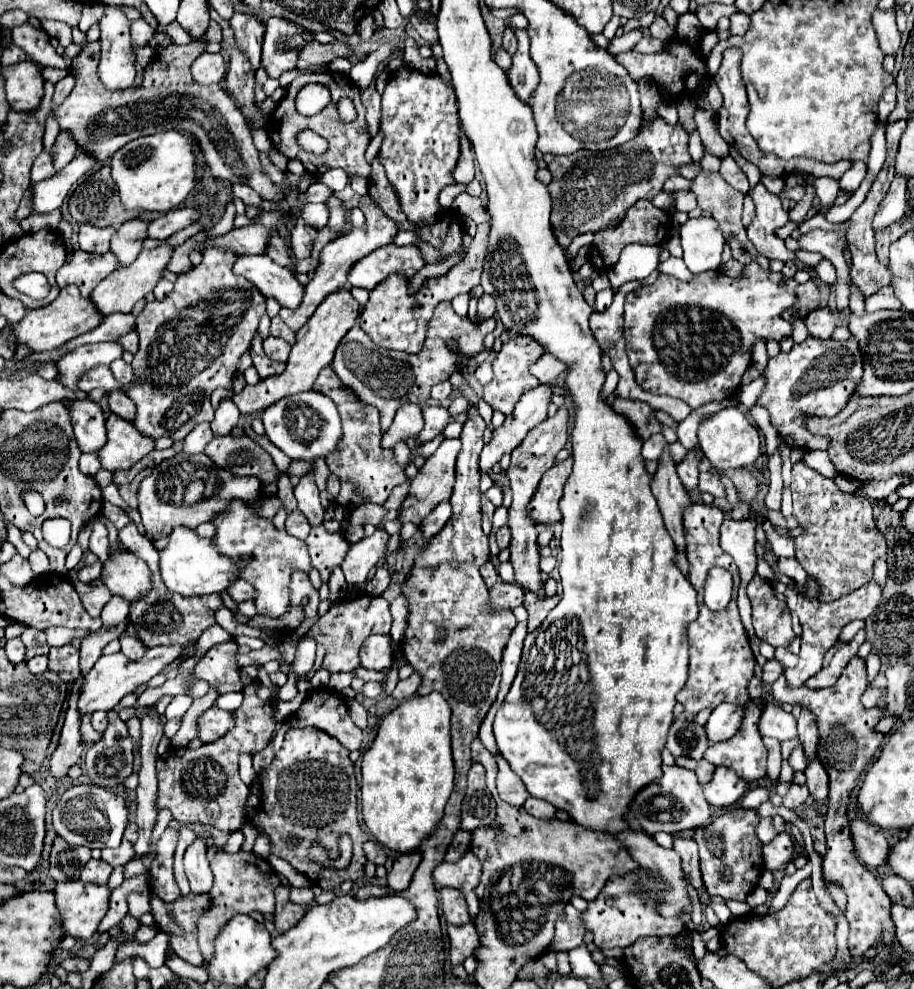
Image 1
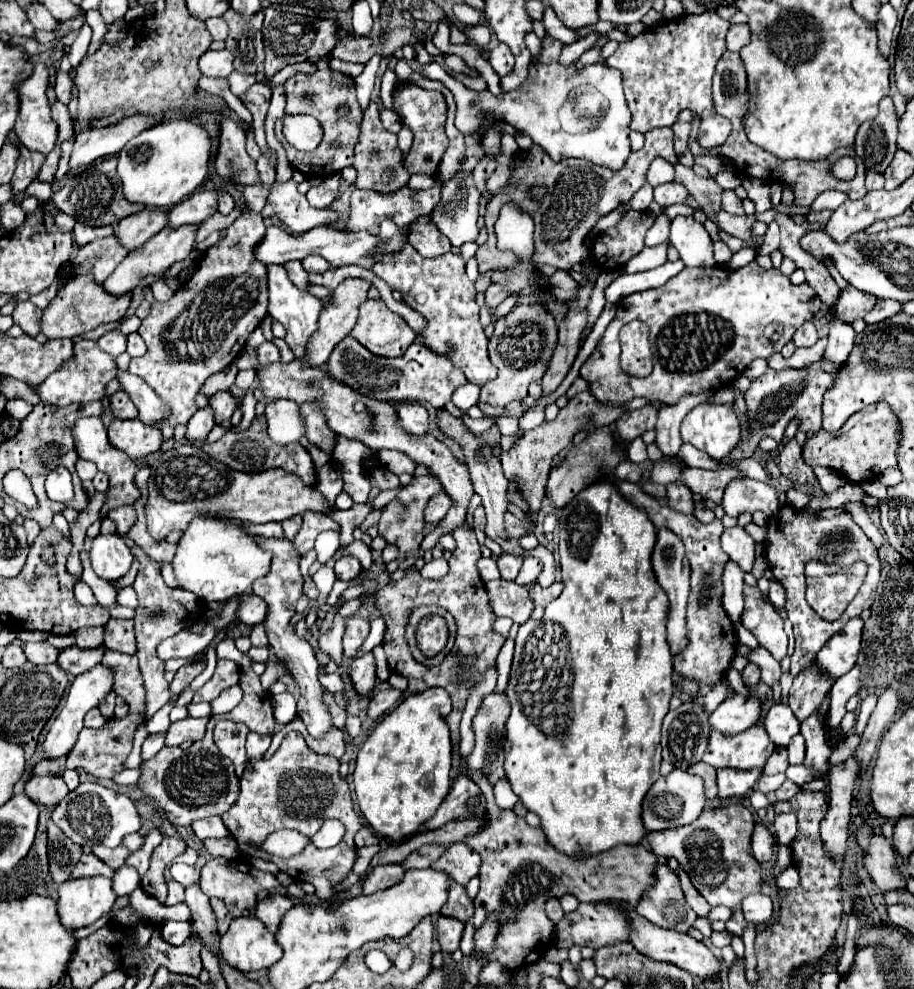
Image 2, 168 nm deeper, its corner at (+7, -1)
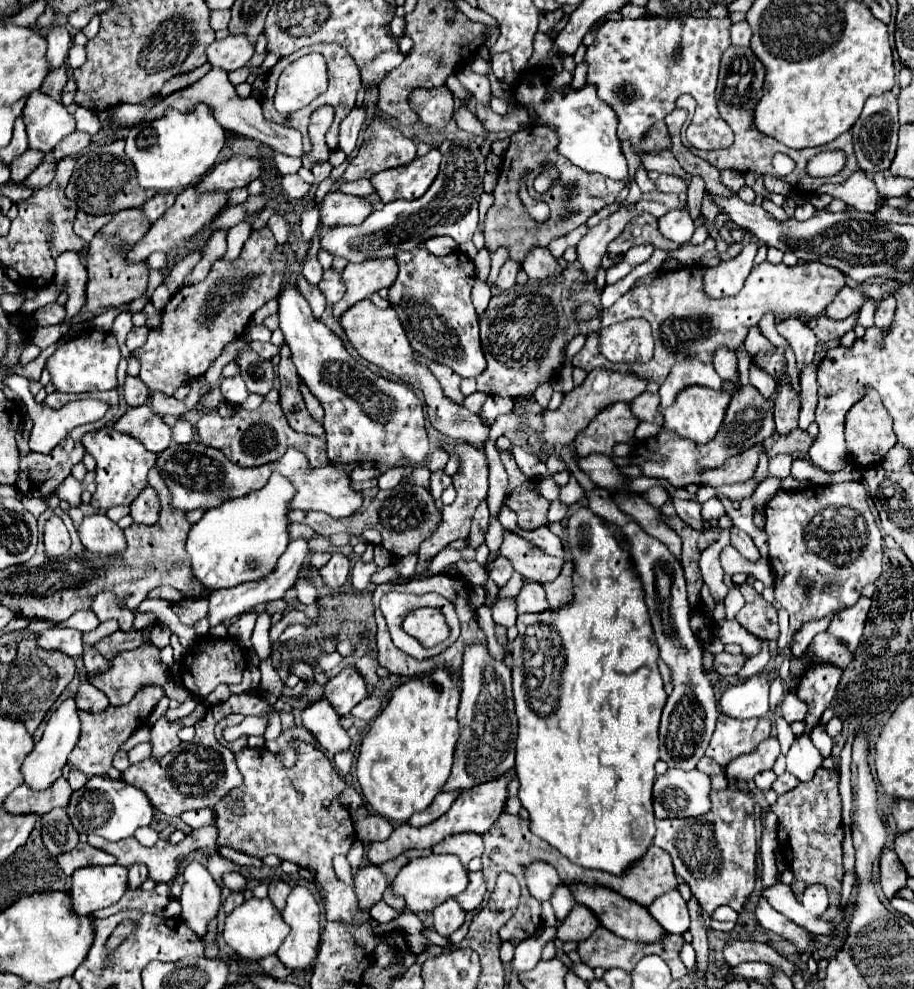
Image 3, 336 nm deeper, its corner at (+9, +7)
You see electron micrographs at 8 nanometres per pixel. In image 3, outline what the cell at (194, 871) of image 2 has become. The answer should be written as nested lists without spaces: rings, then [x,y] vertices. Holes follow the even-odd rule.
[[[187,863],[185,869],[185,887],[181,895],[181,919],[183,923],[195,931],[195,935],[205,935],[209,919],[215,919],[221,907],[221,887],[211,879],[209,871],[197,863]]]

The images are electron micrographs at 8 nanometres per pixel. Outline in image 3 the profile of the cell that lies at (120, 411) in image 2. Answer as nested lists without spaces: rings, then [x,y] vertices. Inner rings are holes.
[[[127,375],[125,387],[123,387],[123,395],[125,395],[125,401],[127,401],[129,407],[137,407],[137,405],[143,405],[147,401],[149,387],[145,387],[145,383],[141,383],[139,377]]]

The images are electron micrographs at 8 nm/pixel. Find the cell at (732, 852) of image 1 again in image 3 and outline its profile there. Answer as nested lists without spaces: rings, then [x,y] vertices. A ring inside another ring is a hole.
[[[725,789],[725,791],[713,791],[711,793],[711,811],[693,817],[693,819],[657,819],[657,835],[653,839],[653,845],[665,849],[675,865],[677,875],[691,887],[691,893],[697,897],[701,909],[705,913],[713,913],[721,905],[733,907],[737,913],[743,911],[743,905],[747,897],[753,891],[755,885],[755,801],[751,795],[735,789]]]

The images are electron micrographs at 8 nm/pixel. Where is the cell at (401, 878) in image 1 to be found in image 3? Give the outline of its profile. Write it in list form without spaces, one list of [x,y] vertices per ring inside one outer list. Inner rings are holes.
[[[377,865],[361,867],[353,881],[353,889],[357,895],[357,909],[369,911],[375,903],[381,901],[385,887],[387,887],[387,877],[381,873]]]

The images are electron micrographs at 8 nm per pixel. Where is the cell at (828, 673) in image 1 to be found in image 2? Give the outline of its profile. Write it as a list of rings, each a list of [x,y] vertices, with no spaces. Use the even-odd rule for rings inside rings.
[[[851,619],[845,629],[829,639],[829,643],[819,651],[815,665],[821,675],[829,679],[839,679],[845,675],[857,661],[861,645],[861,619]]]

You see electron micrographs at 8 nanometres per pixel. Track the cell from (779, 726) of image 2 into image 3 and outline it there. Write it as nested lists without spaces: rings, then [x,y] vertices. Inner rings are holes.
[[[787,693],[783,703],[779,705],[781,709],[781,715],[785,717],[787,723],[793,723],[793,721],[803,721],[805,719],[805,713],[807,713],[807,707],[805,707],[805,701],[801,701],[795,693]]]

